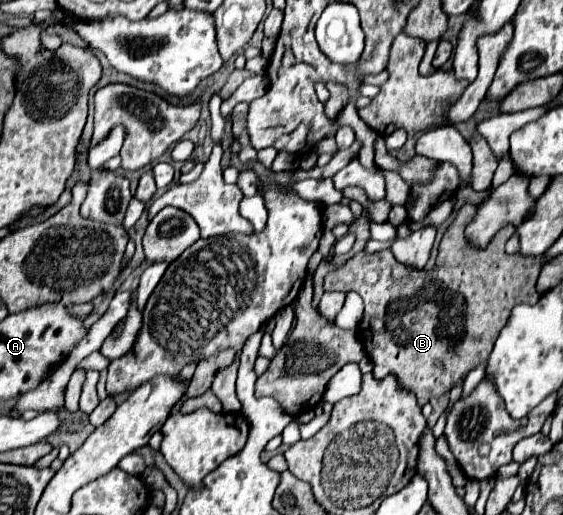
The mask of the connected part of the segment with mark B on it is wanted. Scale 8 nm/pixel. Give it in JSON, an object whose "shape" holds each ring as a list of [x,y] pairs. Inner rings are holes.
{"shape":[[[464,205],[458,209],[452,225],[444,233],[439,245],[435,267],[428,271],[410,271],[404,265],[400,265],[392,251],[380,251],[380,253],[358,253],[346,265],[338,267],[336,271],[326,275],[326,289],[328,291],[356,291],[364,299],[364,319],[358,327],[358,339],[364,343],[366,353],[372,357],[376,365],[376,379],[384,379],[388,373],[396,375],[398,387],[412,391],[422,407],[432,397],[446,395],[452,385],[462,379],[466,373],[470,373],[478,363],[486,361],[494,339],[502,331],[502,327],[508,323],[510,311],[522,303],[536,303],[538,291],[536,291],[536,279],[540,275],[540,269],[546,263],[546,255],[506,255],[504,243],[508,241],[512,227],[504,227],[496,239],[488,245],[488,249],[472,249],[464,241],[464,227],[474,217],[476,207]],[[366,275],[376,275],[378,281],[374,285],[368,285],[364,281]]]}

